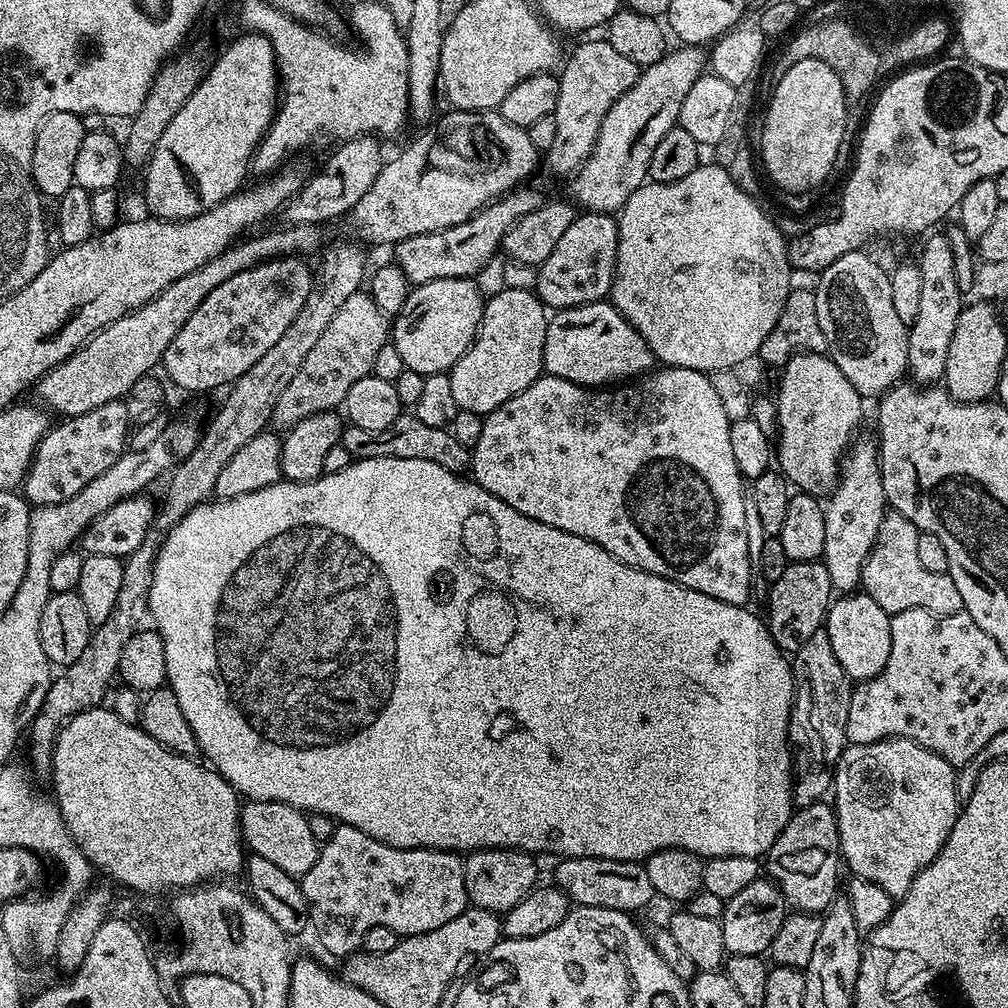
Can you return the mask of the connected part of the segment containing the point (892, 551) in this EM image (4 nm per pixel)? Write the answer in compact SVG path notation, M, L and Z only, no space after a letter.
M895 510L885 511L882 526L878 526L876 545L872 547L872 553L868 555L862 566L860 588L870 598L874 598L874 602L878 602L878 606L882 606L882 610L886 610L893 618L902 610L914 610L915 608L925 608L936 616L949 616L963 612L962 594L958 594L958 586L954 586L954 578L947 572L933 574L931 570L925 570L922 567L922 561L918 559L919 533L920 529L914 526L914 522L910 522L910 518L906 518L906 514Z

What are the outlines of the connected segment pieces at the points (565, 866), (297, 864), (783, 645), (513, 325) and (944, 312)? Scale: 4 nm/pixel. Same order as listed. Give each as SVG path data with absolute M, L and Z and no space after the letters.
M566 856L559 863L555 887L563 890L573 905L581 908L605 908L636 914L656 896L654 886L650 886L650 874L646 874L643 863L593 856Z
M249 800L240 810L240 835L251 855L261 856L294 877L305 876L320 853L312 824L301 809L282 802Z
M797 560L789 562L782 570L782 578L771 581L768 592L768 633L785 654L794 654L815 632L825 627L828 609L834 599L830 573L820 560Z
M501 287L484 301L484 313L476 339L450 370L457 409L487 414L514 398L544 372L546 326L550 316L535 291Z
M947 235L931 236L921 246L918 257L922 270L918 318L914 318L914 322L908 325L907 375L920 386L932 386L943 381L950 341L954 338L954 326L958 326L958 314L966 307L965 297L958 290L958 282L954 279L954 250Z

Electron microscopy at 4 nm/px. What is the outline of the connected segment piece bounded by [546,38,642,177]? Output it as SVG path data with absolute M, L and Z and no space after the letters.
M607 38L588 40L578 45L569 58L567 55L558 72L558 106L552 111L556 137L554 146L550 146L546 153L548 168L554 175L571 177L584 167L589 154L596 148L596 139L606 114L622 94L634 86L641 71L641 65L618 54Z

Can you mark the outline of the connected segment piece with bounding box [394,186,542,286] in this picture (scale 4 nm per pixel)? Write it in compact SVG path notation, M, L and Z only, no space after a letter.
M528 186L513 188L511 192L501 196L499 200L493 200L481 212L475 212L469 220L458 226L450 226L446 230L438 230L430 234L418 234L414 238L401 240L399 244L395 245L396 256L394 256L394 262L402 270L402 274L406 274L409 285L425 284L431 280L441 280L442 278L462 278L466 280L479 277L479 272L491 262L492 255L498 252L498 249L503 245L506 230L510 230L510 226L514 226L516 220L520 220L541 205L542 197L540 197L539 190L524 187Z

